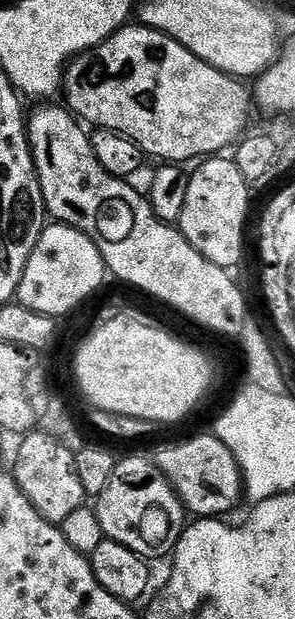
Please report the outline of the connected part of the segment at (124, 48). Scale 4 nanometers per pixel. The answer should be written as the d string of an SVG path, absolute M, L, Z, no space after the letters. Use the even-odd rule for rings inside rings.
M127 24L102 45L79 54L64 71L65 105L83 123L111 130L132 140L143 155L159 158L162 164L187 164L193 158L205 160L221 155L247 133L252 96L241 81L220 72L212 64L204 64L188 48L167 34L141 24Z

